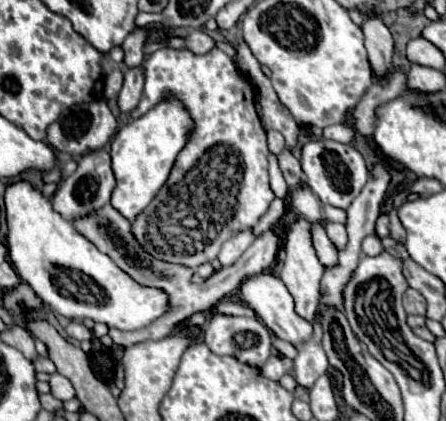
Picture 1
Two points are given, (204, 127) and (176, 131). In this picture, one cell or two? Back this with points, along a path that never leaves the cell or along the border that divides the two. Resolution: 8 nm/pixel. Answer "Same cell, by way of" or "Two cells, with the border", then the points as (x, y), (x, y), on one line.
Two cells, with the border (171, 92), (185, 104), (194, 121), (194, 129), (191, 133), (190, 141), (179, 153), (171, 171)

